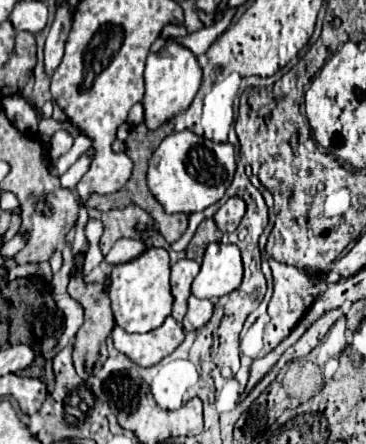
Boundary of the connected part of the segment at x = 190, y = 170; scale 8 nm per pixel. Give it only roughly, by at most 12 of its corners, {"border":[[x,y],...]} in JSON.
{"border":[[191,130],[169,134],[147,184],[165,212],[219,202],[235,148]]}

